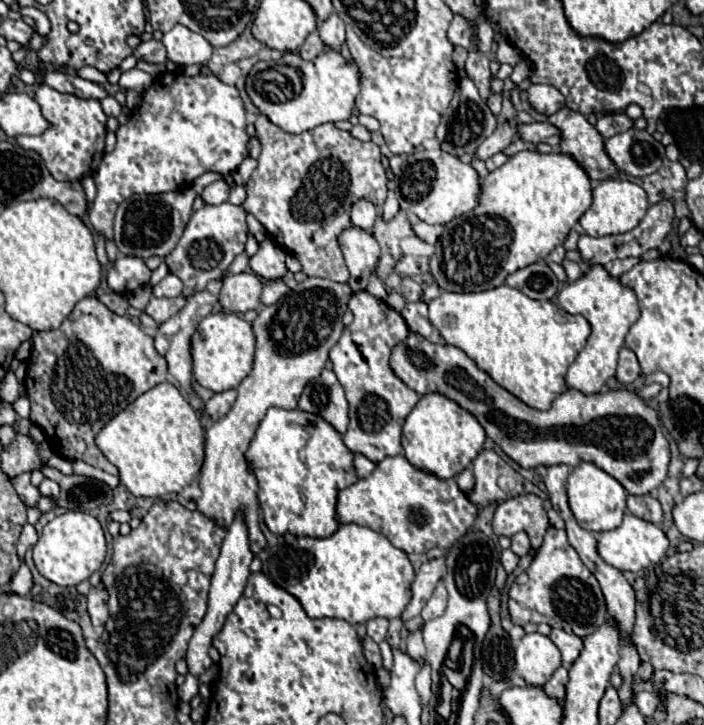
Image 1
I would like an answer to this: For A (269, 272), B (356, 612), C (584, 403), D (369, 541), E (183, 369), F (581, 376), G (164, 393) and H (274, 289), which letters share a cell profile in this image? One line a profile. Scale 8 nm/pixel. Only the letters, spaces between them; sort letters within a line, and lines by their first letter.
A
B D
C
E
F
G
H

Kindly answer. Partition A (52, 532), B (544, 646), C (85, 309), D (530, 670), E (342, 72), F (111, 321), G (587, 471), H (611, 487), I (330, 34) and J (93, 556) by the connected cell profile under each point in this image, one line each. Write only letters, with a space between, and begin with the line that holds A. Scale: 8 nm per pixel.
A J
B D
C F
E
G H
I

